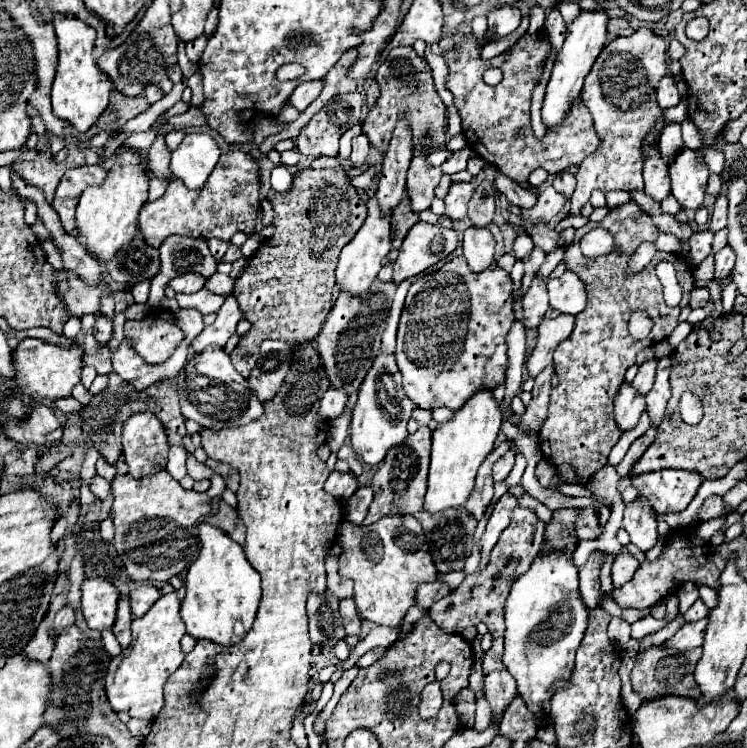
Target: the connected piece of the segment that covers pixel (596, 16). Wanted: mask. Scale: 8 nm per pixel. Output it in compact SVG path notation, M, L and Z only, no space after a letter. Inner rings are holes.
M599 10L599 12L581 12L569 26L567 30L567 38L563 48L557 54L549 84L547 84L547 92L545 92L545 100L543 100L543 122L545 126L557 126L563 122L563 118L569 112L569 106L573 102L573 98L577 98L581 94L583 82L593 66L593 62L597 60L597 54L605 48L605 40L607 40L607 22L609 16L607 12Z

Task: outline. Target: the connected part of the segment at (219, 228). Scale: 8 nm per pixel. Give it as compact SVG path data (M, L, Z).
M245 150L225 152L221 154L219 164L215 166L213 174L209 176L203 188L189 190L185 184L179 182L179 178L171 180L167 192L159 200L147 202L141 208L139 230L145 242L153 248L159 248L161 242L171 234L183 234L207 240L219 238L225 242L229 242L237 232L251 236L257 226L257 214L261 204L259 184L261 184L259 164L249 152Z

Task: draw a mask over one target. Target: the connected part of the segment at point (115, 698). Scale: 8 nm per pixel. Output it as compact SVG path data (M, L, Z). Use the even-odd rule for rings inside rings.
M177 592L163 594L153 608L143 616L135 618L131 624L133 644L129 654L109 670L107 674L107 698L115 712L127 712L131 718L155 718L163 708L163 684L181 666L185 654L181 650L181 638L185 636L185 624L179 616L181 600Z

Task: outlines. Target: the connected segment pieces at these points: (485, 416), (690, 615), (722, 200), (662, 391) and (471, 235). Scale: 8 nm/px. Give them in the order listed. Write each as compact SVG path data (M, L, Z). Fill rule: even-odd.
M479 390L473 400L469 400L461 410L453 414L451 420L441 422L433 432L431 468L429 468L429 488L425 496L425 510L429 514L463 506L475 486L475 474L479 464L493 450L497 434L501 430L501 408L493 396L493 390Z
M697 598L697 602L685 612L685 618L687 618L687 622L693 622L699 618L707 618L707 614L709 614L709 608L703 604L701 598Z
M719 196L715 200L715 208L713 208L713 218L709 222L709 230L717 232L717 230L721 230L725 226L727 226L727 198Z
M663 358L659 360L657 366L657 376L655 376L655 384L651 388L651 392L645 396L647 398L647 412L651 418L651 426L657 428L665 416L665 408L667 402L671 398L671 386L669 386L669 368L671 368L671 360Z
M467 228L463 234L463 256L471 270L481 272L489 264L493 264L495 254L495 240L487 228Z

